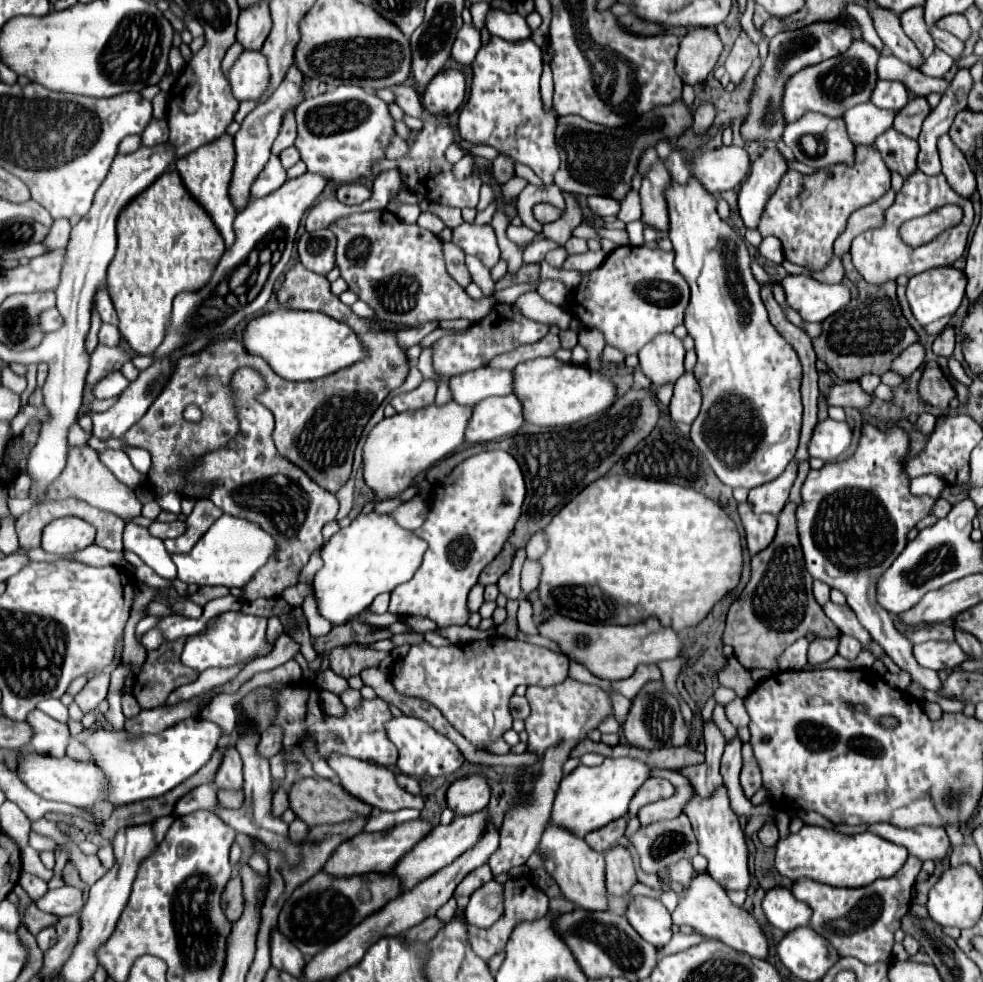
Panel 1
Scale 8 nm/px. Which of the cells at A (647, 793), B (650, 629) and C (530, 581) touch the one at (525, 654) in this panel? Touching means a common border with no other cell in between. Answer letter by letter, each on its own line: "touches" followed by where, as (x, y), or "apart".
A: apart
B: touches (566, 656)
C: apart

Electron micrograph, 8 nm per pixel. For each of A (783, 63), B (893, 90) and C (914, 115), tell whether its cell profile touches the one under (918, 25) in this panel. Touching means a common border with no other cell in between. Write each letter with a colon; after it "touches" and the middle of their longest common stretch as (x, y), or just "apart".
A: apart
B: apart
C: apart

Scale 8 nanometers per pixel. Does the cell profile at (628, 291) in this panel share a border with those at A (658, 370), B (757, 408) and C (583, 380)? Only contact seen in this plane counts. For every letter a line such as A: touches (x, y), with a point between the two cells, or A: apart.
A: touches (652, 340)
B: touches (687, 284)
C: apart

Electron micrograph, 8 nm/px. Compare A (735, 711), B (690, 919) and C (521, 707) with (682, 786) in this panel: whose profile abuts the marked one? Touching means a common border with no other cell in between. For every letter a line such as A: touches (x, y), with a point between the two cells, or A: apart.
A: apart
B: apart
C: apart

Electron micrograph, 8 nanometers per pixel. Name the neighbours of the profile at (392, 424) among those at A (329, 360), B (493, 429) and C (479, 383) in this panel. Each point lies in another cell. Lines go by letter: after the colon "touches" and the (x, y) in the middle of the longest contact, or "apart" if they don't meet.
A: apart
B: touches (466, 426)
C: touches (461, 404)

